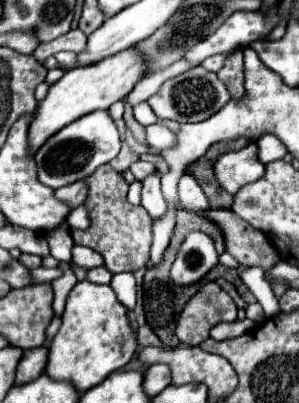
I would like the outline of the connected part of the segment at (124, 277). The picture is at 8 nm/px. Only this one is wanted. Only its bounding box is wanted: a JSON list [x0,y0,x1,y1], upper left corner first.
[110,273,136,309]

